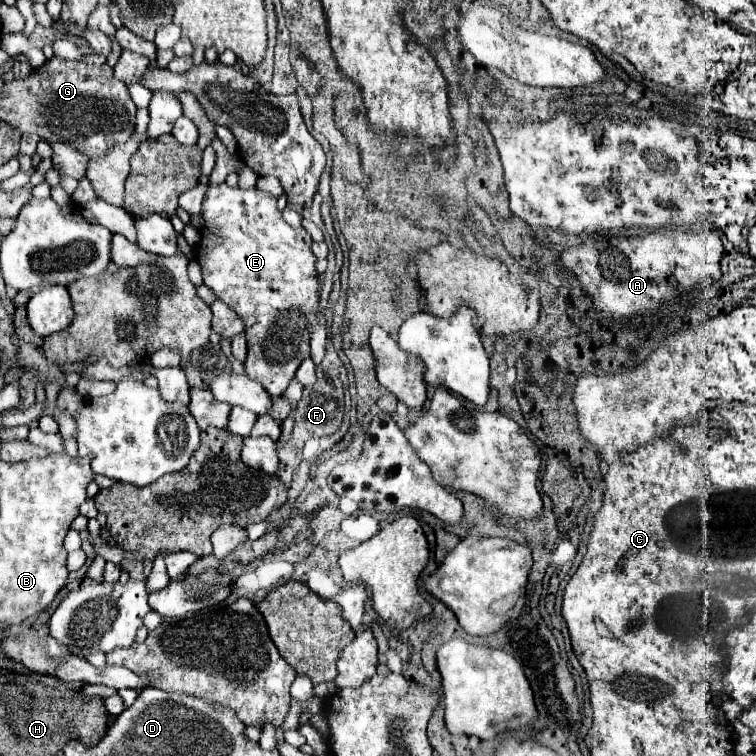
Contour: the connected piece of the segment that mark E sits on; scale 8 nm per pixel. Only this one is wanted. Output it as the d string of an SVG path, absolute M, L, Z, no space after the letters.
M210 184L208 186L208 192L206 192L206 198L204 198L204 204L202 204L202 216L204 216L204 228L202 228L202 240L200 244L196 246L196 262L200 264L202 268L202 280L204 280L204 286L208 286L222 302L226 302L246 324L246 338L248 338L248 358L244 362L244 368L246 368L246 374L252 376L256 382L260 382L266 392L272 396L272 398L278 398L284 394L284 390L288 388L290 380L294 378L300 362L304 358L310 356L310 334L312 334L312 326L316 324L316 312L314 308L318 306L318 278L316 278L316 268L314 268L314 254L310 250L312 246L312 238L310 234L300 226L300 228L292 228L284 218L282 218L282 212L276 208L276 198L270 194L270 192L262 192L258 188L248 188L248 190L242 190L242 188L230 188L228 184Z

